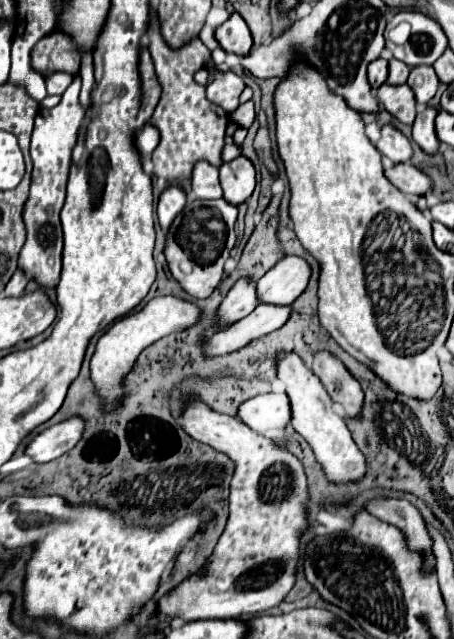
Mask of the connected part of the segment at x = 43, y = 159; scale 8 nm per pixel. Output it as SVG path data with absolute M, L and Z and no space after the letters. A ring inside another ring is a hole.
M53 72L45 78L49 94L62 94L60 103L43 112L47 120L35 120L35 128L31 134L31 160L33 160L33 176L31 176L31 192L23 206L23 220L27 228L27 240L19 252L19 268L37 282L47 294L59 280L61 272L61 250L63 250L63 230L59 212L65 202L67 176L71 168L71 152L79 138L79 128L85 117L85 109L79 104L81 78L67 72Z

